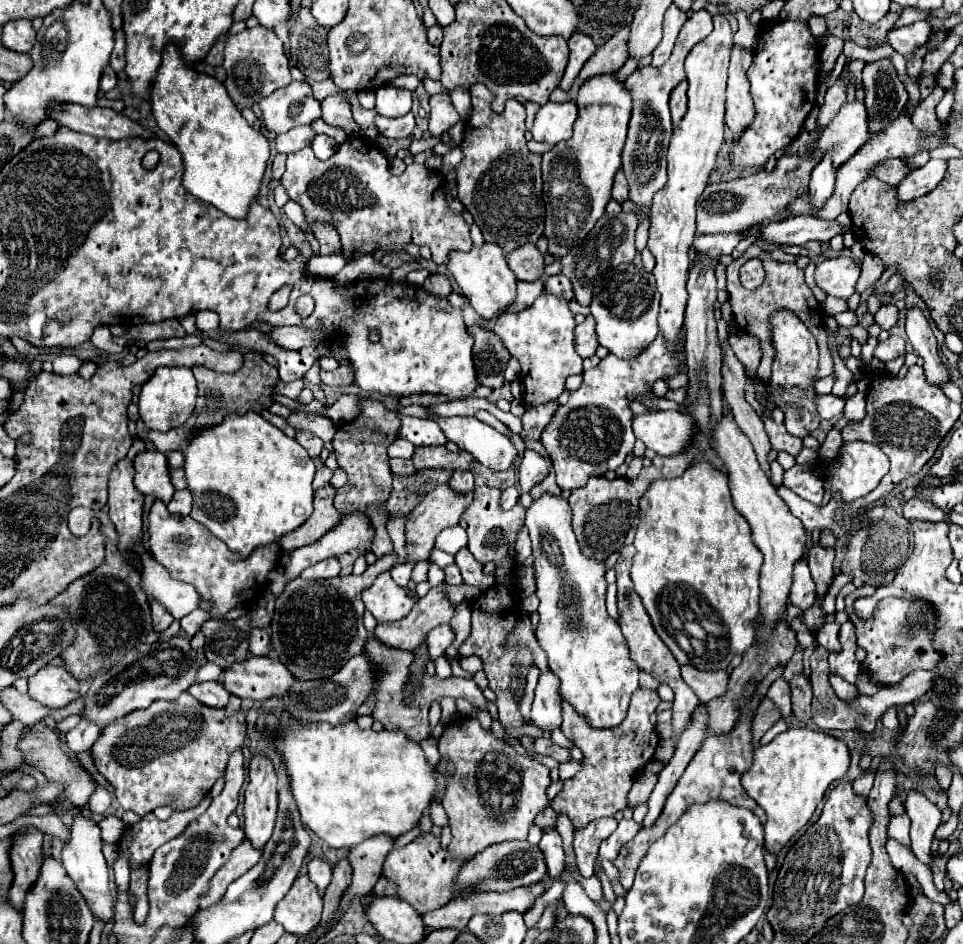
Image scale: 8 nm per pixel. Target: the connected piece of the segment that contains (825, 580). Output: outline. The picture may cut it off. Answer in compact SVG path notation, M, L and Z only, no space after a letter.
M812 545L808 551L808 565L812 579L816 583L816 593L822 599L834 579L834 549L824 549L822 545Z

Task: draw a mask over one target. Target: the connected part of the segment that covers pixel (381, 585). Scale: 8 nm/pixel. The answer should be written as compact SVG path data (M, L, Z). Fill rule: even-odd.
M390 571L380 573L376 581L366 591L362 591L362 601L378 623L398 621L408 615L410 607L414 605L406 591L394 583Z

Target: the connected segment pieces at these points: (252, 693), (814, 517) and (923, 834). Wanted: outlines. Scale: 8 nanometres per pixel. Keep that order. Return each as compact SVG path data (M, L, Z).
M250 657L246 663L234 663L226 669L220 683L238 697L264 701L270 697L288 695L296 677L278 661L270 657Z
M784 485L778 487L778 495L786 501L786 505L790 507L790 511L804 523L804 527L806 527L810 533L812 533L814 529L818 529L818 531L830 529L830 531L838 537L838 533L836 533L836 523L834 523L834 519L832 519L836 507L840 505L838 499L830 499L830 503L820 509L820 507L816 507L816 505L804 501L804 499L800 499L800 495L796 495L794 491L790 491L790 489L784 487Z
M912 789L912 791L908 791L908 799L906 799L906 815L912 819L912 829L910 829L912 845L910 847L916 853L916 857L928 865L930 863L930 845L934 839L934 831L940 825L942 813L922 793Z

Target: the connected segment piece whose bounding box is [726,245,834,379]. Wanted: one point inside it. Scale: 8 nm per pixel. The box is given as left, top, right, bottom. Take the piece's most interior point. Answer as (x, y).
(784, 287)

